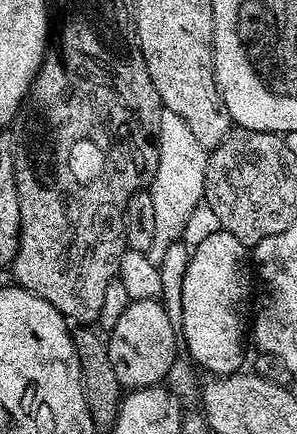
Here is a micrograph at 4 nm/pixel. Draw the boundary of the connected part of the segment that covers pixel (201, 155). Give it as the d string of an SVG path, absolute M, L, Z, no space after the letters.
M162 110L159 117L157 148L159 165L153 174L152 183L147 188L155 205L155 237L153 247L147 254L150 259L161 261L168 253L169 246L182 238L187 217L191 217L191 213L202 206L205 198L204 174L207 173L209 156L207 148L199 145L199 141L191 133L191 128L183 121L183 117L179 117L179 113L167 110Z

